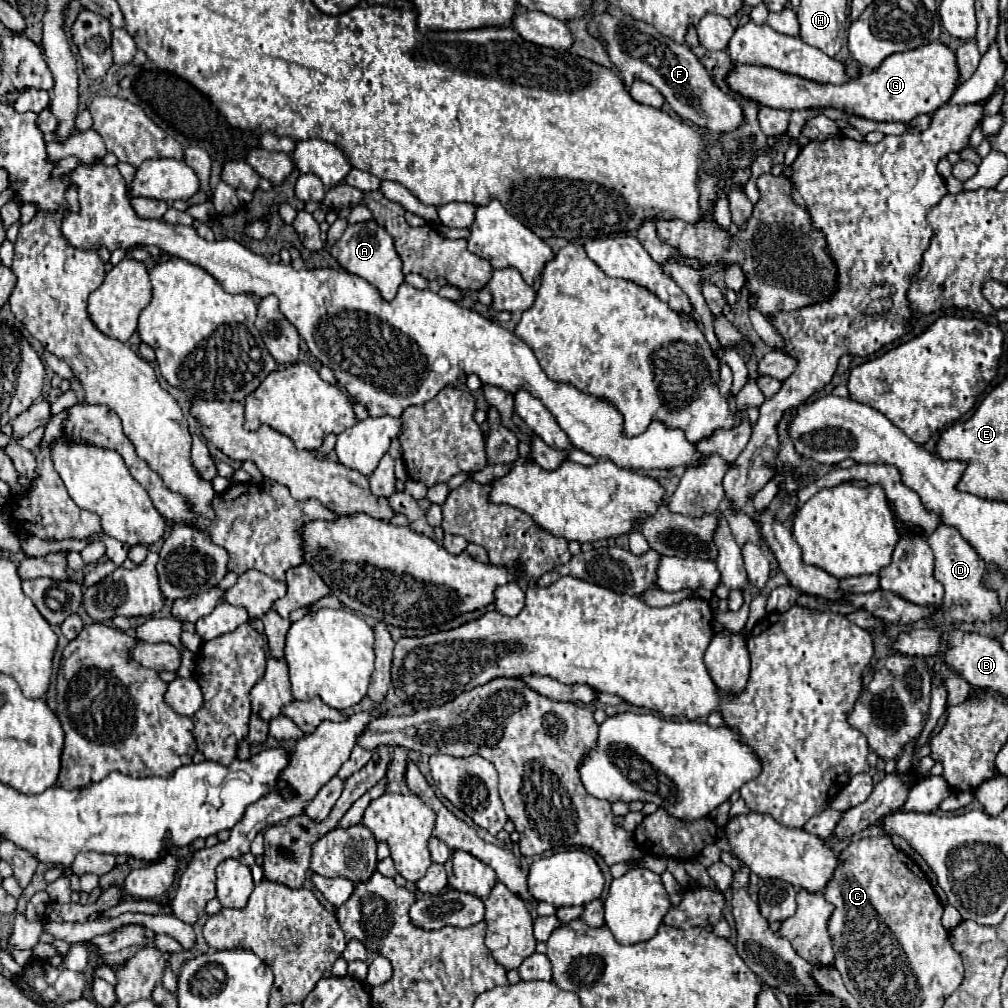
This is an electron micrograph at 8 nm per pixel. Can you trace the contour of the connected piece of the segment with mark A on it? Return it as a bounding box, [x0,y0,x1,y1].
[328,220,404,300]

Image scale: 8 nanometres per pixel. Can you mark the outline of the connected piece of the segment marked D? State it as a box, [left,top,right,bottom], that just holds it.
[928,524,1004,626]

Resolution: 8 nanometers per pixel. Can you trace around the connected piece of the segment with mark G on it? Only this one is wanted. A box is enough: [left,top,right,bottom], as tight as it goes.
[728,42,958,122]

